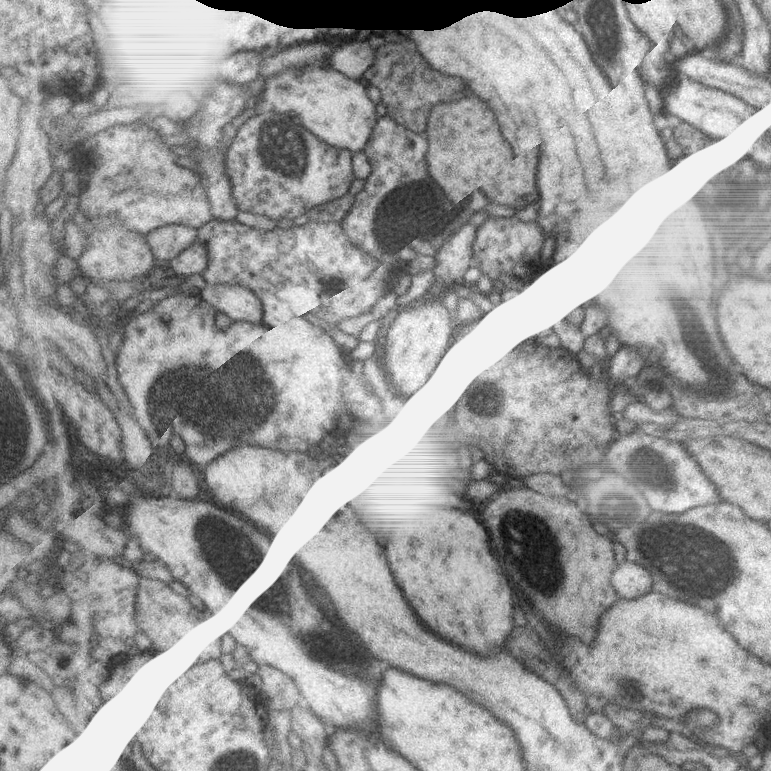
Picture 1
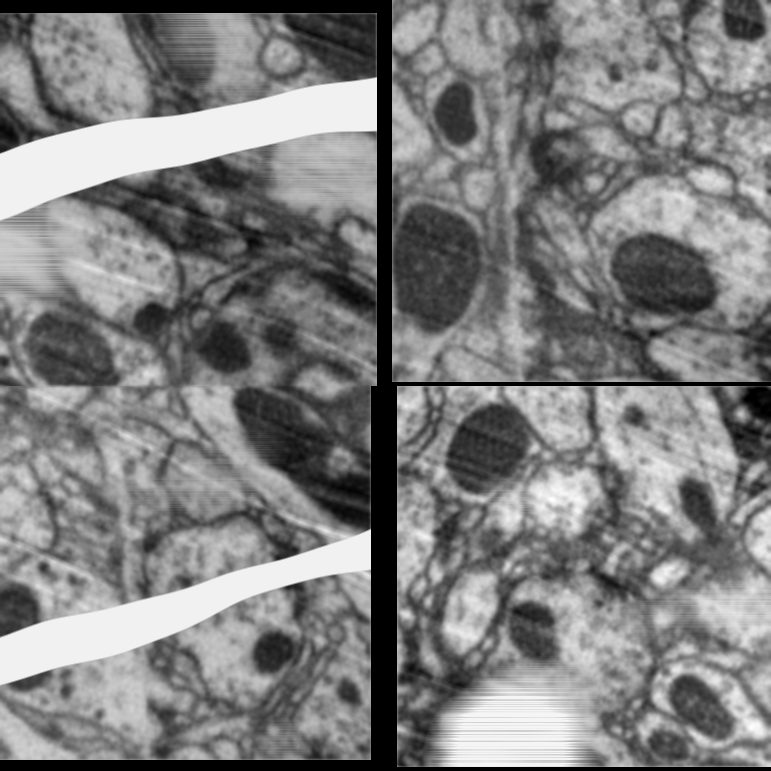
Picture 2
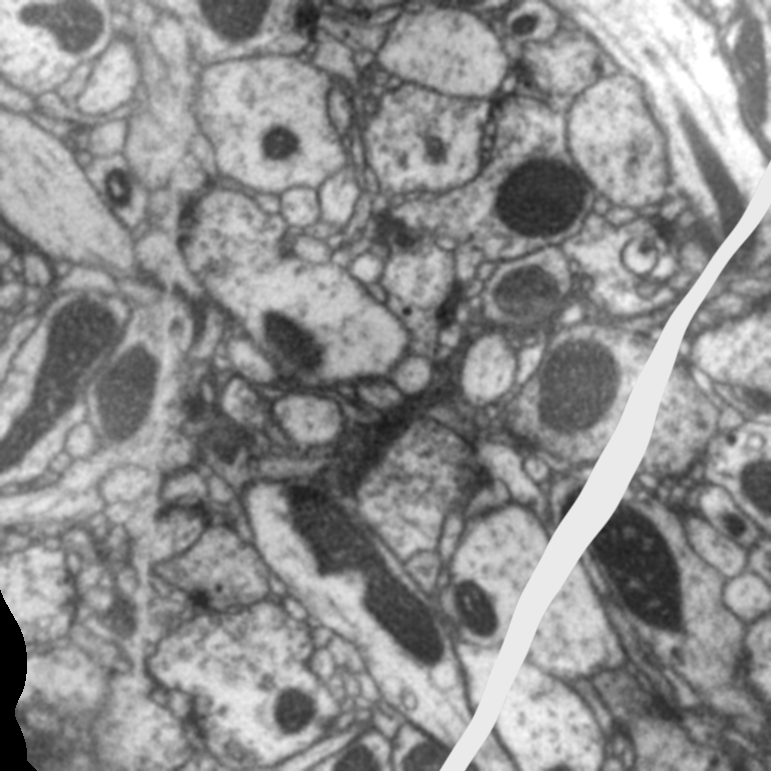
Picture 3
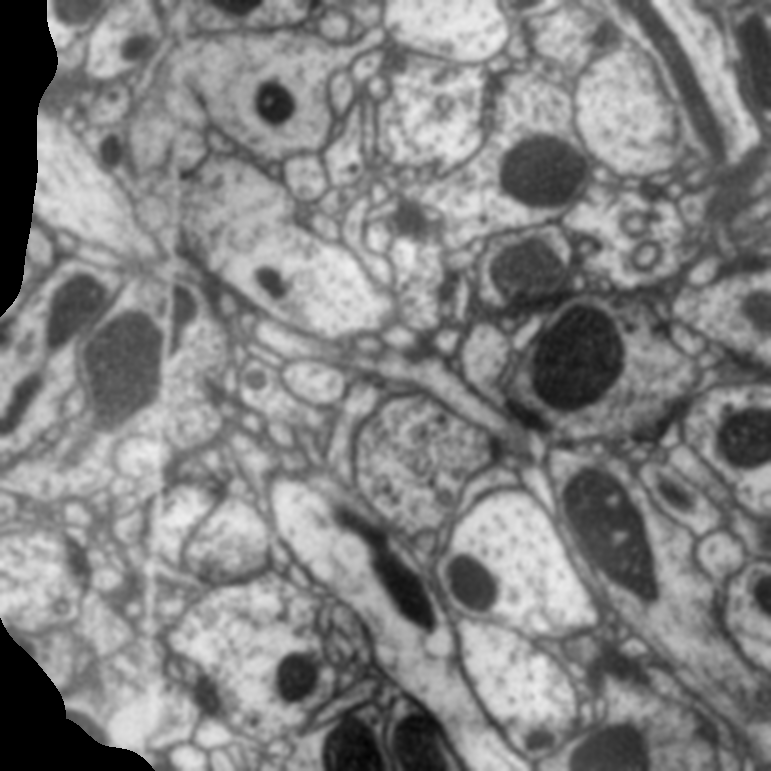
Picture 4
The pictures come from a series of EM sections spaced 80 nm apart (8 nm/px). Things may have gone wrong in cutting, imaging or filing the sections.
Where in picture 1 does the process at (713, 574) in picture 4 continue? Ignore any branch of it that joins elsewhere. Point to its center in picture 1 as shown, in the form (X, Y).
(632, 582)

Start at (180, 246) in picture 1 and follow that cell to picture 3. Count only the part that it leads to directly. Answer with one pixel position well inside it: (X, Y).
(301, 207)

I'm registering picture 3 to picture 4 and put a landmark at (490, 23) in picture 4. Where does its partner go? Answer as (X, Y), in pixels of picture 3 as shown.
(488, 53)

